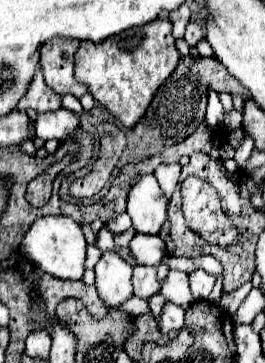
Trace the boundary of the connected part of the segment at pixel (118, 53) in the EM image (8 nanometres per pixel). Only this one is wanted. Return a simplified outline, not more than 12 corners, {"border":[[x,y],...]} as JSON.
{"border":[[171,22],[81,42],[75,78],[133,128],[181,56]]}

